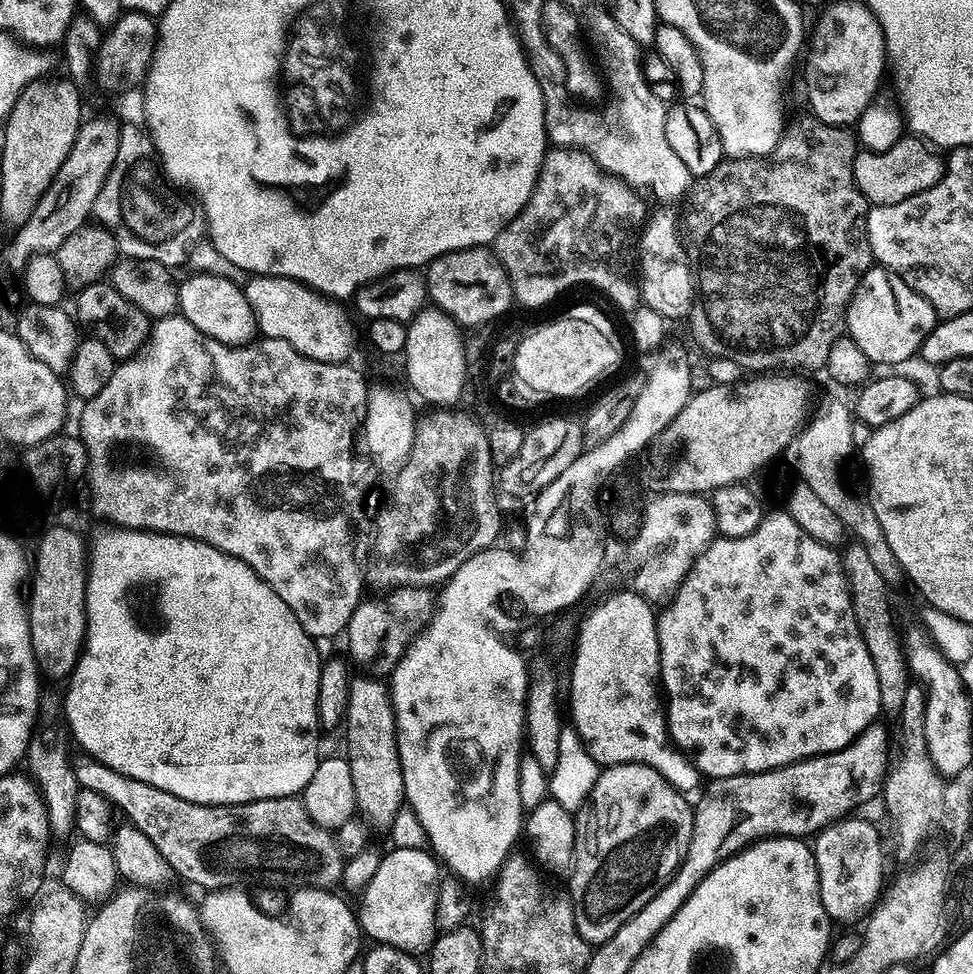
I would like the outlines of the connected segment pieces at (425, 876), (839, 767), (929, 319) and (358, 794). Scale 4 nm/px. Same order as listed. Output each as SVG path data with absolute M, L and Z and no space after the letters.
M393 847L391 851L381 855L374 878L370 878L359 897L360 927L363 935L377 945L400 948L411 954L427 953L438 935L436 888L442 879L441 865L437 857L424 848Z
M880 722L866 726L856 740L837 752L822 753L810 760L800 760L796 764L787 764L781 768L771 768L765 772L743 772L737 776L717 776L707 781L703 789L704 797L695 801L692 813L692 833L690 846L676 871L680 875L680 888L684 888L685 898L724 860L744 851L749 844L765 838L790 836L808 838L847 817L859 804L881 795L885 786L885 777L889 773L890 759L887 754L889 729L884 729Z
M873 266L869 268L867 274L858 282L854 294L848 303L848 314L846 317L846 332L854 342L866 354L866 358L873 365L876 364L904 364L913 355L919 353L924 340L932 333L938 323L935 310L913 290L906 281L898 274L894 274L888 268Z
M353 679L349 686L349 700L346 713L348 724L348 752L346 759L350 766L350 778L354 778L354 798L356 812L364 815L364 820L372 828L391 829L394 818L405 803L404 783L400 755L396 749L396 715L392 709L392 698L387 683L380 680Z

